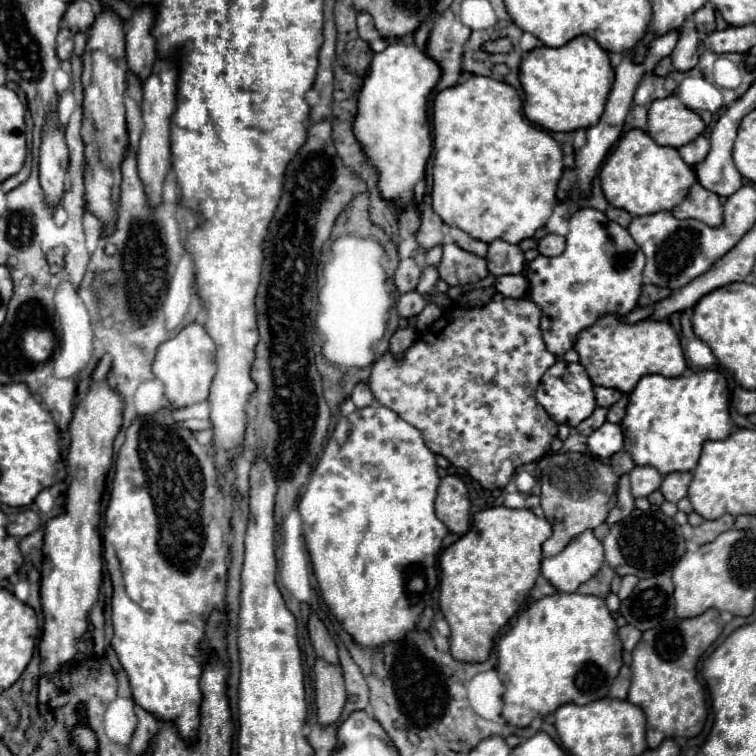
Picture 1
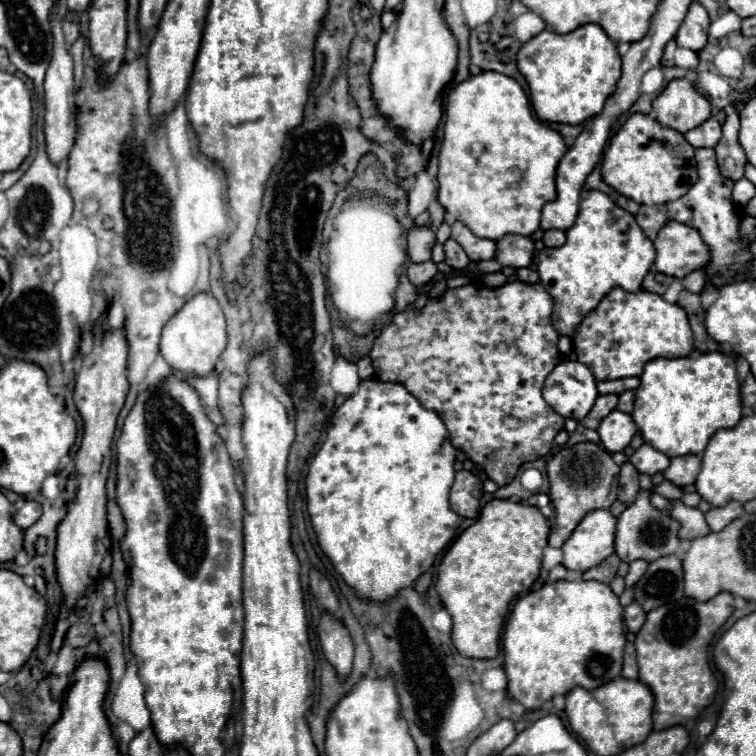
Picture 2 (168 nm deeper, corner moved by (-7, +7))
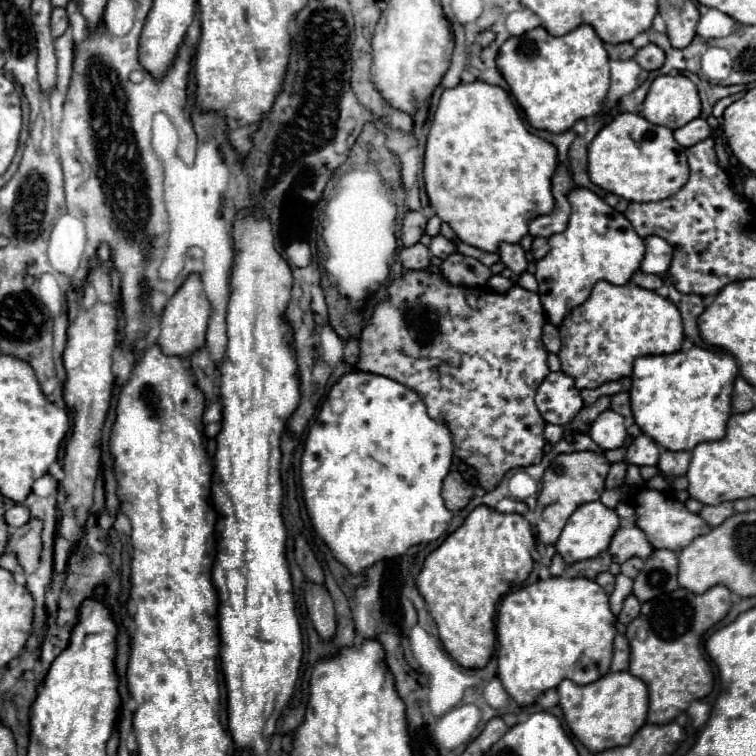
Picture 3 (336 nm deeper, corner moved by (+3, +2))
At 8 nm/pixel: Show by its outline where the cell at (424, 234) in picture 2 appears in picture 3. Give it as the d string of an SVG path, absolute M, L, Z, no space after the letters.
M408 210L404 216L404 226L402 226L402 242L404 246L412 246L414 242L420 240L426 228L426 214L422 210Z

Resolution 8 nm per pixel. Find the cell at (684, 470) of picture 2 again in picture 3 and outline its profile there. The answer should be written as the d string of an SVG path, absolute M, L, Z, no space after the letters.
M664 450L660 454L660 462L658 468L666 474L666 476L684 476L686 470L690 466L690 452L682 450L682 452L672 452L672 450Z

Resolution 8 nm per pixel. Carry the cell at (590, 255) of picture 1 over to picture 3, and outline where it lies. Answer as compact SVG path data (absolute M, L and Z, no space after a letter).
M574 186L566 198L572 206L568 226L564 232L552 234L548 238L550 252L546 258L536 262L540 302L554 326L558 326L574 306L580 306L590 296L592 286L598 280L606 280L618 286L626 284L640 268L644 254L644 240L636 234L626 216L610 208L592 190Z

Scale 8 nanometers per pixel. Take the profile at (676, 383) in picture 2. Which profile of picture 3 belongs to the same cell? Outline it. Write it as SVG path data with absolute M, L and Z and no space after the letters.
M700 346L660 356L640 356L634 362L630 388L634 420L644 434L650 434L650 438L666 450L692 450L698 442L718 440L726 434L726 422L732 414L732 388L736 376L738 364L732 354L714 354Z

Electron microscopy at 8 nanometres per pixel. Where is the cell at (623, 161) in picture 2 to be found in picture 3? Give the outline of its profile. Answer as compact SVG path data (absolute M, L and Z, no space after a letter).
M620 112L590 142L588 174L596 186L630 202L656 202L686 184L688 162L684 148L674 140L670 128L650 124L640 114Z

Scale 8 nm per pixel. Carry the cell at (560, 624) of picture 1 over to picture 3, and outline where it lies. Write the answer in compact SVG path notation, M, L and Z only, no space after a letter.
M550 576L534 584L522 586L502 598L498 608L498 678L502 680L506 692L520 706L528 706L538 694L556 688L564 678L576 684L590 684L602 678L610 670L612 662L612 642L616 636L616 616L610 610L608 594L590 578L562 578Z

